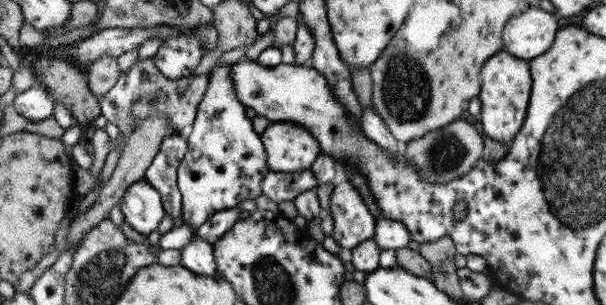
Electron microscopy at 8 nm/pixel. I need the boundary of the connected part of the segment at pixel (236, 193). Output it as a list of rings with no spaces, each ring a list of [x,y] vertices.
[[[223,63],[210,73],[211,82],[200,104],[195,124],[186,133],[189,153],[179,165],[178,186],[182,190],[183,197],[182,223],[189,222],[197,229],[215,215],[215,212],[233,209],[245,200],[254,200],[257,196],[261,196],[264,193],[263,179],[270,172],[262,134],[255,130],[253,119],[249,119],[245,113],[247,107],[237,96],[237,86],[231,71],[233,71],[233,64]]]

